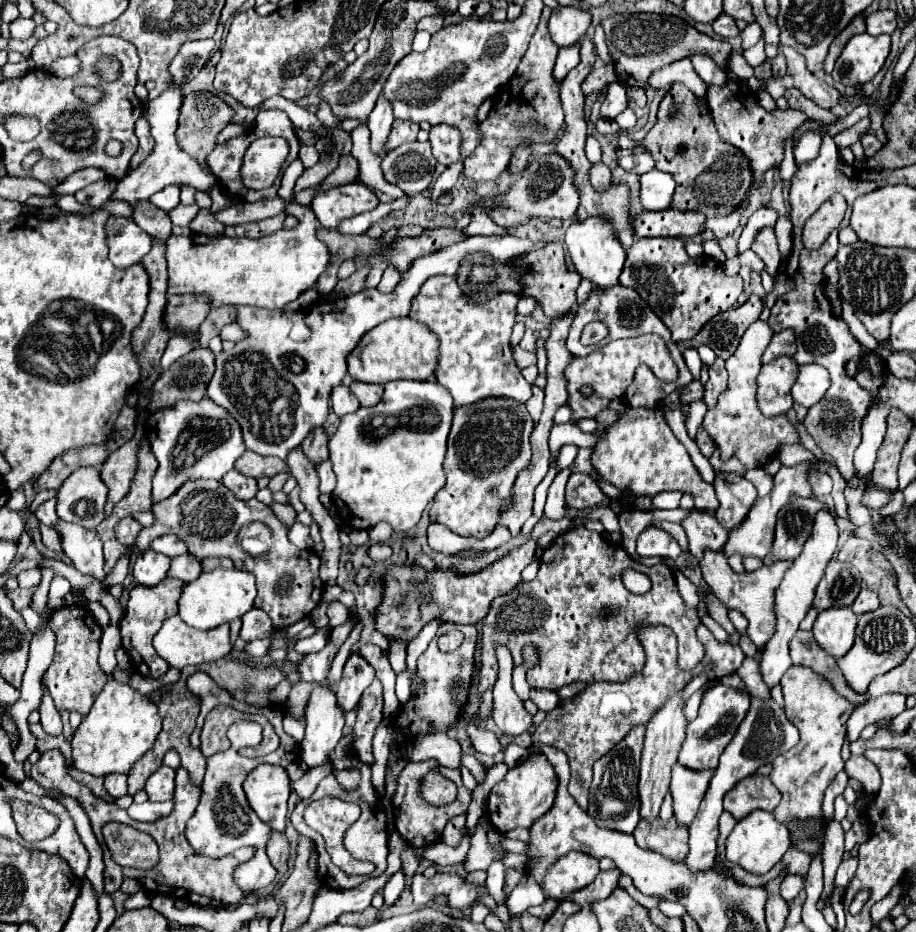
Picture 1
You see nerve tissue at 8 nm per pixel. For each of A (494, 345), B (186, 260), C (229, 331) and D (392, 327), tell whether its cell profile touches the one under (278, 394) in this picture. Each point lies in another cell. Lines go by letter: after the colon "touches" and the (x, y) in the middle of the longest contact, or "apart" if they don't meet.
A: touches (422, 285)
B: touches (259, 307)
C: touches (241, 330)
D: touches (366, 333)

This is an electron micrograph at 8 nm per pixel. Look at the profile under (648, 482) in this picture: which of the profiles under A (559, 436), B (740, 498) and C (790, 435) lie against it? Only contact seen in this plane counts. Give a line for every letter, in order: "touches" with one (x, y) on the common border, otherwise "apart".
A: touches (597, 441)
B: touches (716, 497)
C: apart

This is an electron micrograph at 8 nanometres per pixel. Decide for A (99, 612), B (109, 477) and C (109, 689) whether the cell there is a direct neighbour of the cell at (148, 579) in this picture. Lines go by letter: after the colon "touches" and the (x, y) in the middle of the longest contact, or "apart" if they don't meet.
A: apart
B: apart
C: apart

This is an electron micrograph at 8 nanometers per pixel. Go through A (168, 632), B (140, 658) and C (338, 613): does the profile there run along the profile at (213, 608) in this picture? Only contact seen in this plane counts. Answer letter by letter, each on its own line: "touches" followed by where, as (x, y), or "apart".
A: touches (199, 628)
B: touches (179, 599)
C: apart

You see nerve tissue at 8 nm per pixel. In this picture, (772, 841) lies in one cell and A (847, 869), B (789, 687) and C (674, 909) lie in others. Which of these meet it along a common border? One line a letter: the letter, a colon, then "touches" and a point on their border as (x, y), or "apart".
A: apart
B: touches (779, 820)
C: apart

